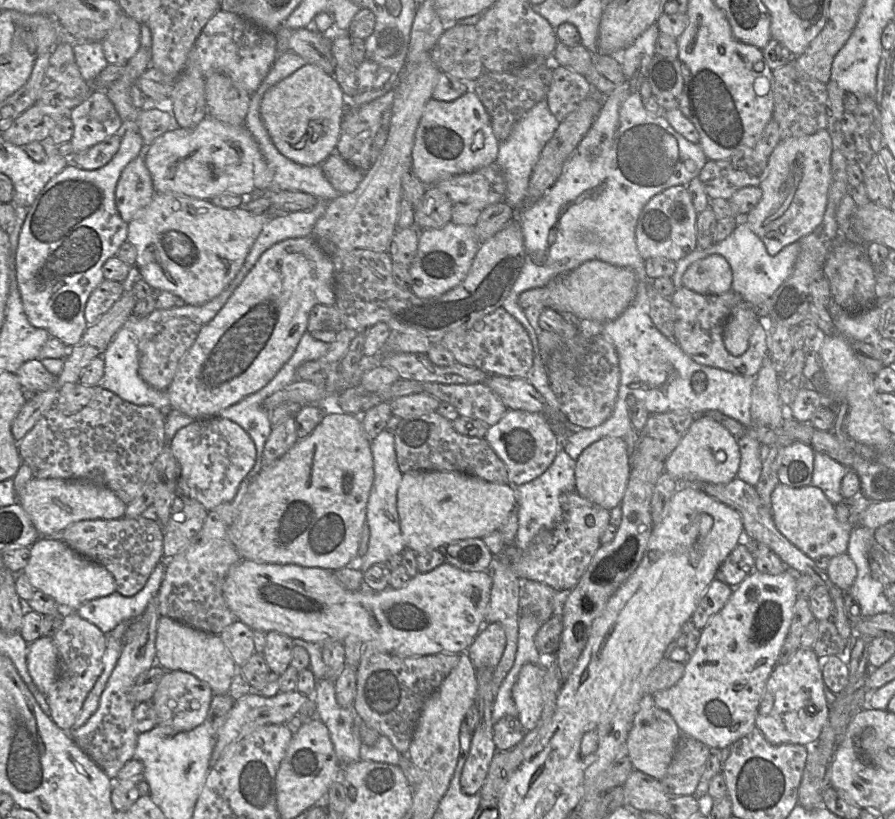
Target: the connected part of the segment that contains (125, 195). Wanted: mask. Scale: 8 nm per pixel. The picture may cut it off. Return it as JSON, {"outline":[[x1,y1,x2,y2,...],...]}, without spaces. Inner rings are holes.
{"outline":[[141,154,124,168,116,186,116,207,123,221,129,223,150,204,155,193,151,174]]}

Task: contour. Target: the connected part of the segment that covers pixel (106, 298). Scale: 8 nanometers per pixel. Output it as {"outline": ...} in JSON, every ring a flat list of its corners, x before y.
{"outline":[[104,279,86,303,85,320,88,325,98,322,124,293,124,286,120,282]]}

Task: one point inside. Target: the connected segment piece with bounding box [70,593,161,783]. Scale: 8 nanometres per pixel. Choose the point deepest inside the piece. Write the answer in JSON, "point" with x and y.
{"point":[109,738]}

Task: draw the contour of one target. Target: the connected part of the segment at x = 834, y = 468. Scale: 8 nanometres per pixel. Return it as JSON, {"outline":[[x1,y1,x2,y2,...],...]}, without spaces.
{"outline":[[815,452,814,454,814,468,811,480,811,485,820,488,828,500,834,504,849,505,853,509,863,509,866,505,871,503,866,500,861,494,857,498,845,498,840,493,840,484,842,478,846,475,849,469,837,462,830,456]]}

